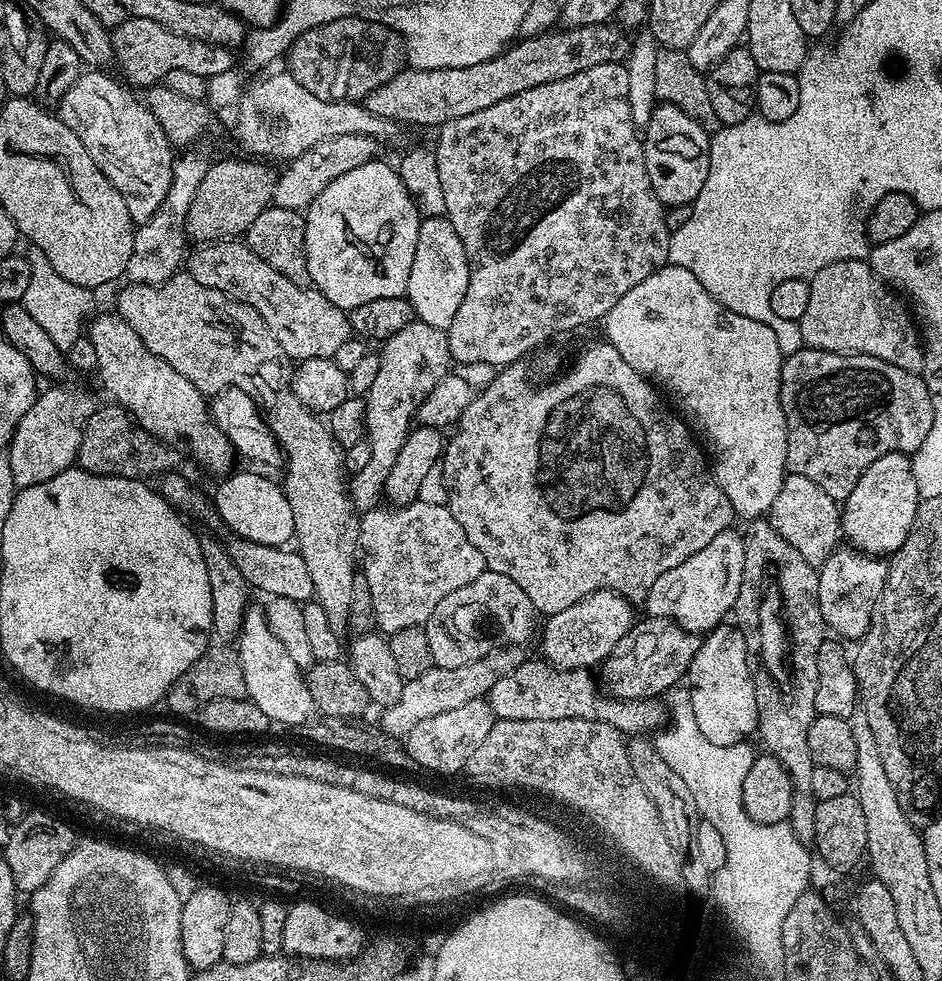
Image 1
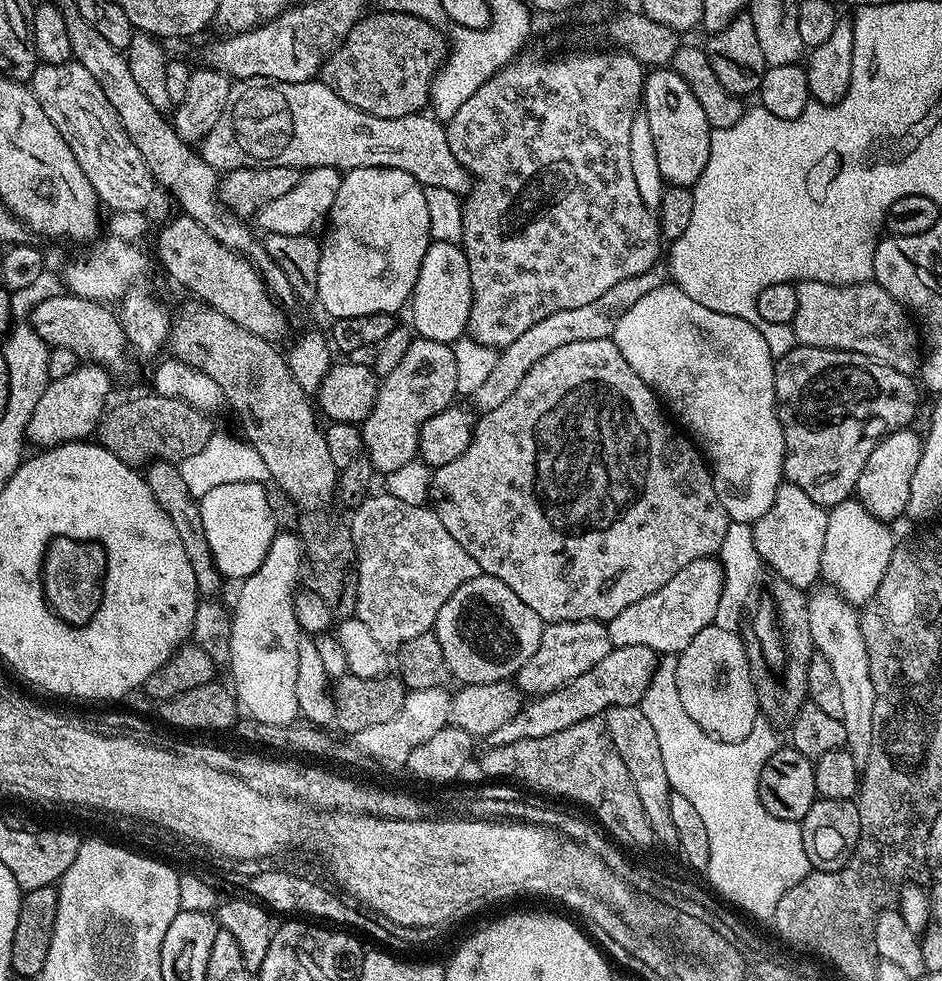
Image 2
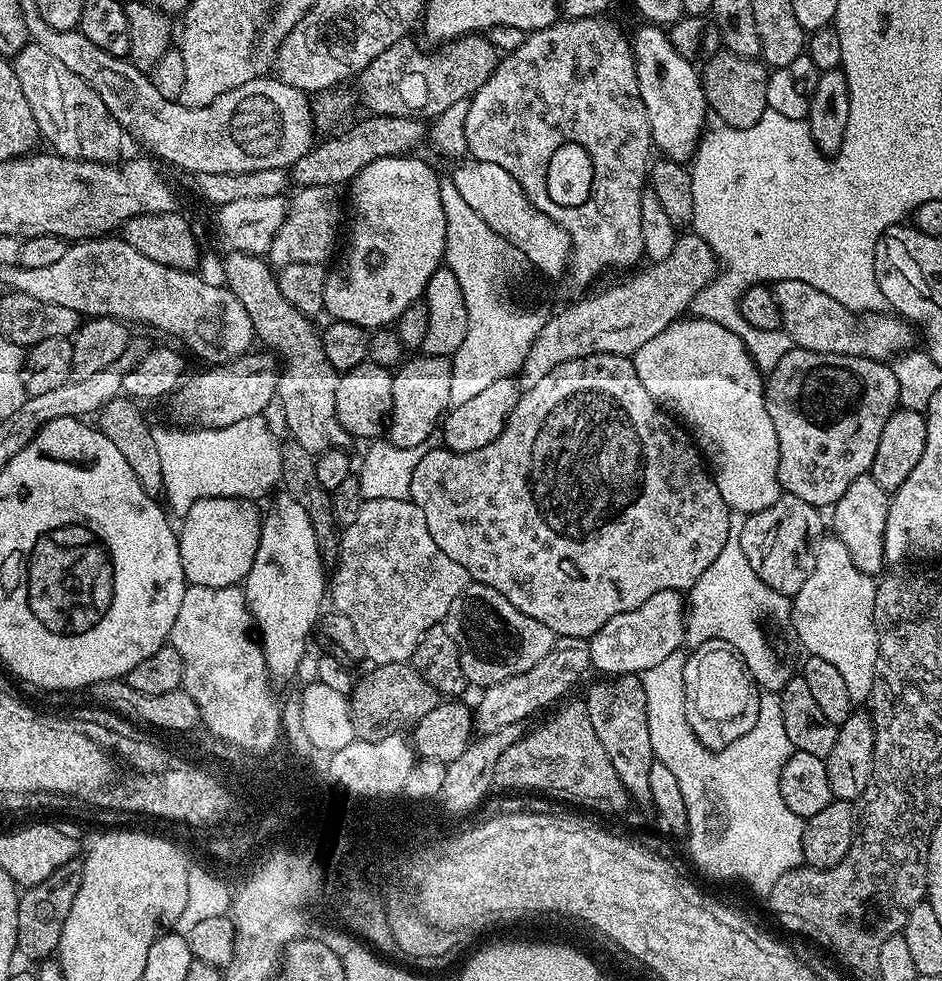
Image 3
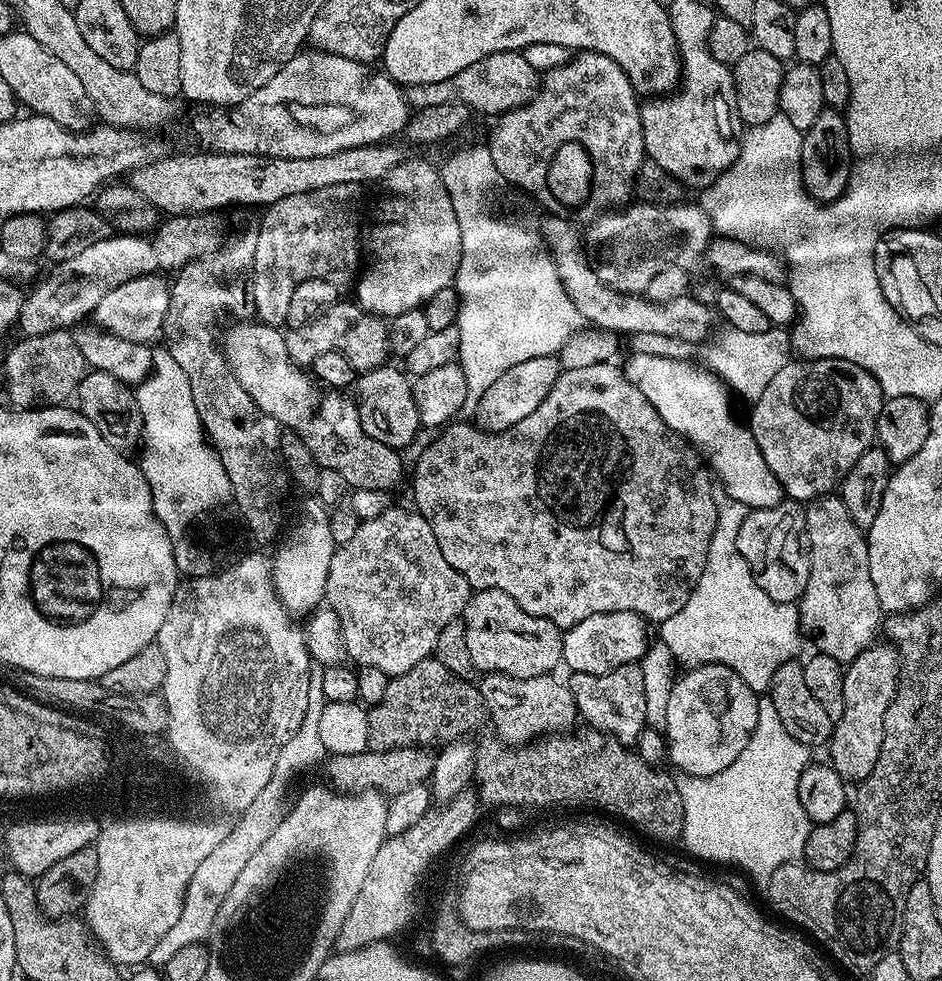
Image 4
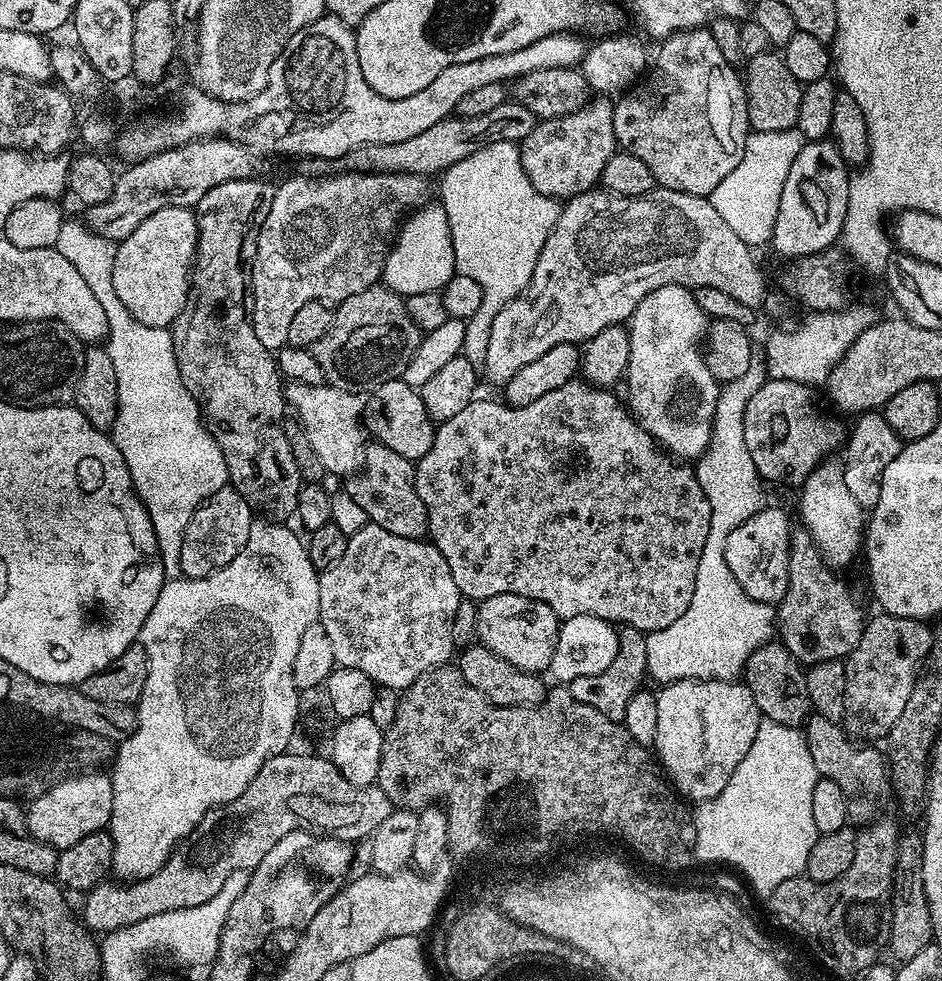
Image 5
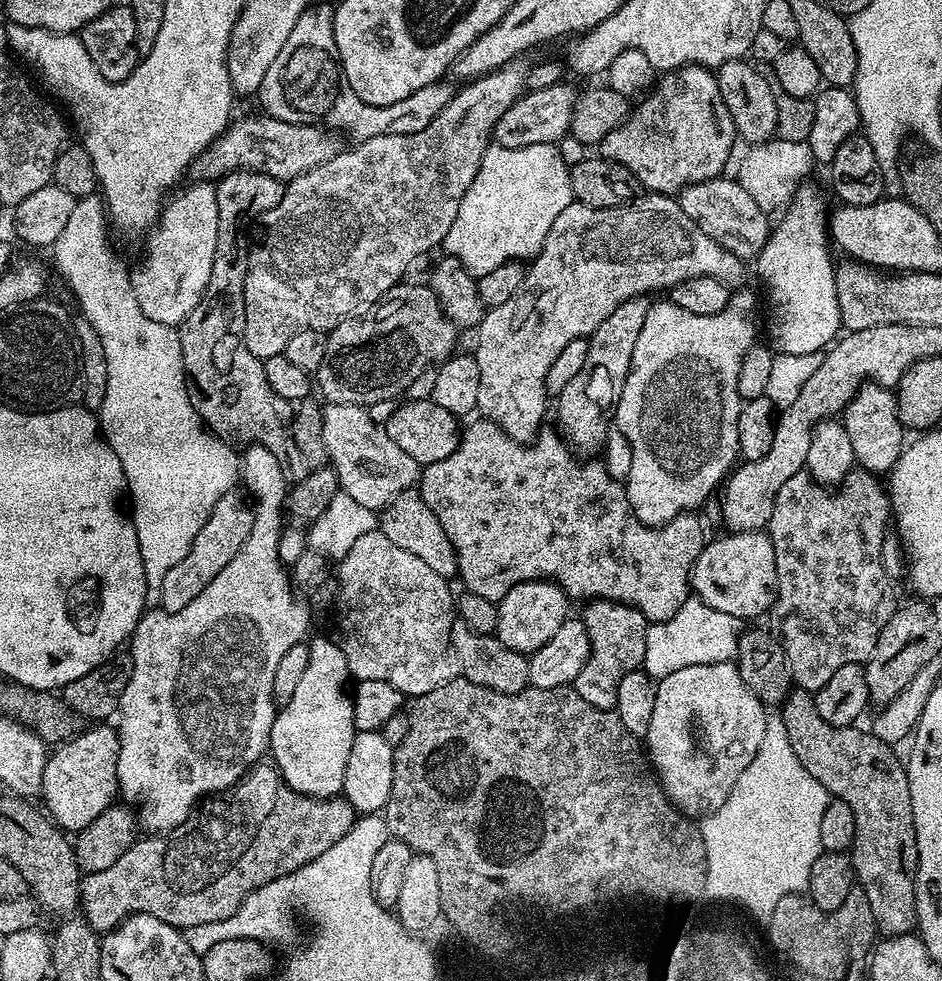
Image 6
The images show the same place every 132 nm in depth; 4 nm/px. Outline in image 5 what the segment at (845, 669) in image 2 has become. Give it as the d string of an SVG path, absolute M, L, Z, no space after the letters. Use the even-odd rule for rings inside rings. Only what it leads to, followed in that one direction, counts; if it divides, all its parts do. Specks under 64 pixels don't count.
M826 458L819 464L811 474L799 485L800 492L800 514L804 518L803 527L812 535L816 548L822 554L822 558L833 570L844 570L856 560L856 555L861 555L866 535L866 510L858 506L858 501L852 497L850 490L846 487L846 474L843 463L836 458Z

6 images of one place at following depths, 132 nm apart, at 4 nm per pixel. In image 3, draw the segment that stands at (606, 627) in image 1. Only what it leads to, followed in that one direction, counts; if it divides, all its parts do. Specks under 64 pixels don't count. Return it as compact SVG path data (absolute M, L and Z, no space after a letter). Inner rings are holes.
M573 636L559 637L550 654L546 654L538 666L530 666L526 674L514 674L514 678L494 682L481 691L484 693L480 701L474 704L475 731L479 735L486 735L493 734L502 726L510 726L511 723L523 725L527 716L534 715L539 708L548 708L552 703L555 705L563 701L569 695L567 692L583 678L584 671L589 671L591 663L588 640L579 640Z

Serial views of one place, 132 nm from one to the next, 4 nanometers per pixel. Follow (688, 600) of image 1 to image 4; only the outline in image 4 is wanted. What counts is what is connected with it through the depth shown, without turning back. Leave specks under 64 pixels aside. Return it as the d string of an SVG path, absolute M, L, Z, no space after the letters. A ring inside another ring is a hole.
M595 612L590 618L582 618L578 626L567 629L563 633L562 664L569 673L581 672L582 674L606 674L618 666L635 664L644 659L644 653L648 650L650 637L648 637L649 625L638 614L633 612Z

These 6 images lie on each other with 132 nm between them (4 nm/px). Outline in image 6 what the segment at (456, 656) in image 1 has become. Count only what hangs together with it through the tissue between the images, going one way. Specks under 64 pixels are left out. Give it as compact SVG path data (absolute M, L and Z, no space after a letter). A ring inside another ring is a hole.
M551 580L522 582L498 601L498 626L494 635L515 652L537 652L542 646L546 646L546 642L550 642L550 638L554 638L554 633L562 627L562 622L569 619L568 604L570 605L569 596Z

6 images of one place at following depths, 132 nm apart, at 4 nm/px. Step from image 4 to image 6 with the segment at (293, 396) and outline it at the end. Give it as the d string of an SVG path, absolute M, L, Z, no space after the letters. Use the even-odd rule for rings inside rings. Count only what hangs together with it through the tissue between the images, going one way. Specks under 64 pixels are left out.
M325 403L322 411L322 438L326 442L329 465L336 472L340 491L350 494L358 506L383 510L400 492L417 487L422 466L410 454L405 454L381 425L380 428L376 425L365 405Z

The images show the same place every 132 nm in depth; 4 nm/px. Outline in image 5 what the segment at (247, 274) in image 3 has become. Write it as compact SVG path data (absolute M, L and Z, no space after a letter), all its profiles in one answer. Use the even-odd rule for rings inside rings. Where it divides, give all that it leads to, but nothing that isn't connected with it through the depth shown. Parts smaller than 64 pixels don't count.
M369 443L364 449L362 470L347 481L346 491L362 510L366 510L369 521L382 526L382 530L415 540L428 536L426 506L422 506L416 489L416 465L402 458L402 454L394 454L394 450L381 444Z

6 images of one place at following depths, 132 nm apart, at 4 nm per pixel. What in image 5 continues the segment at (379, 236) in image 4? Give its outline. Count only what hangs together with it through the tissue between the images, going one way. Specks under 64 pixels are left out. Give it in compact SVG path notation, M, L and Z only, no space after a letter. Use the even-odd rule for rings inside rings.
M439 202L421 203L420 207L405 219L393 241L384 263L382 282L399 296L407 298L414 294L440 292L454 275L457 275L454 242L446 210Z

